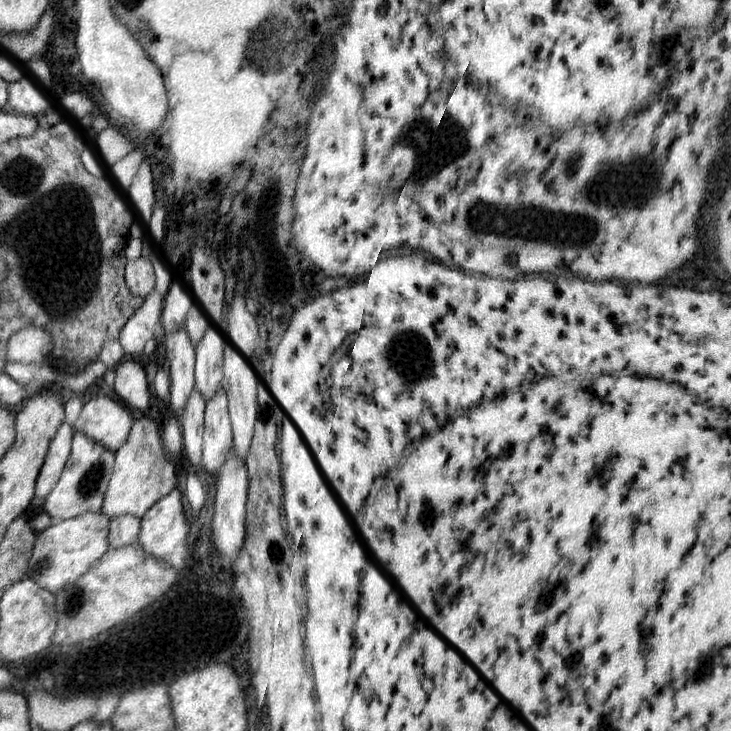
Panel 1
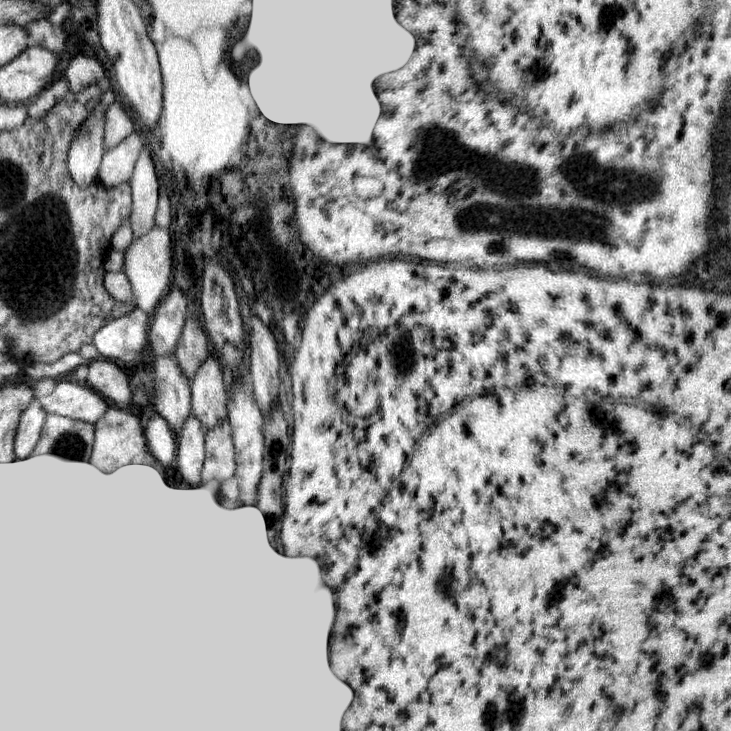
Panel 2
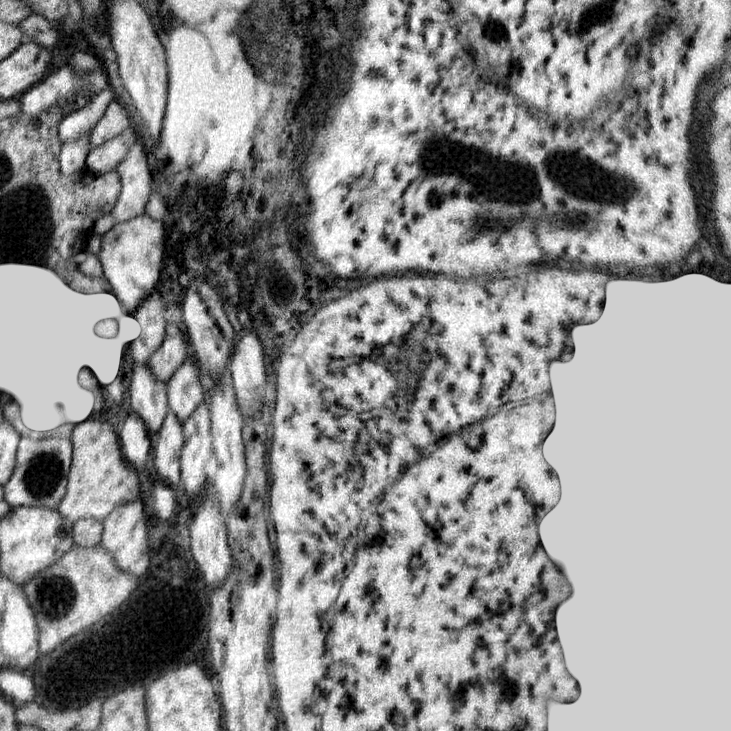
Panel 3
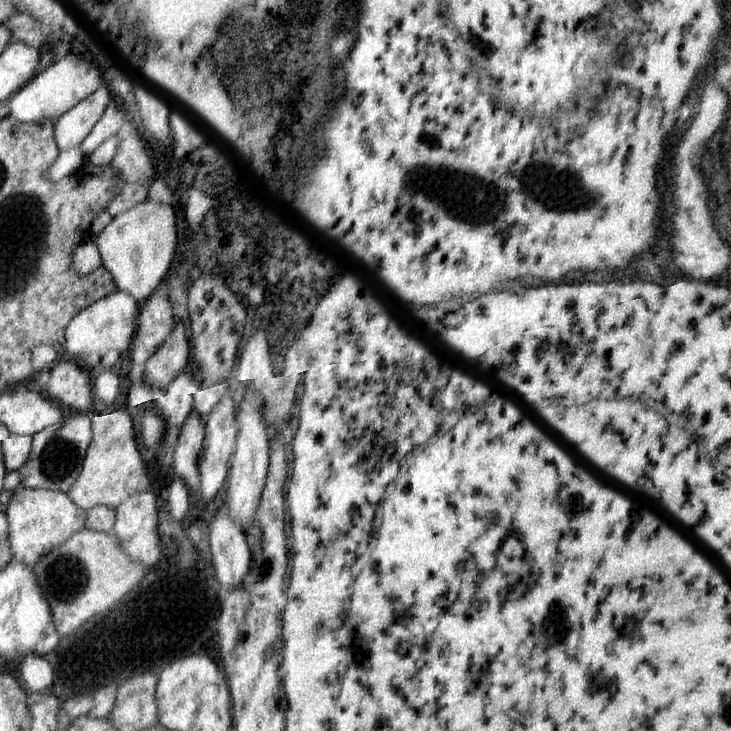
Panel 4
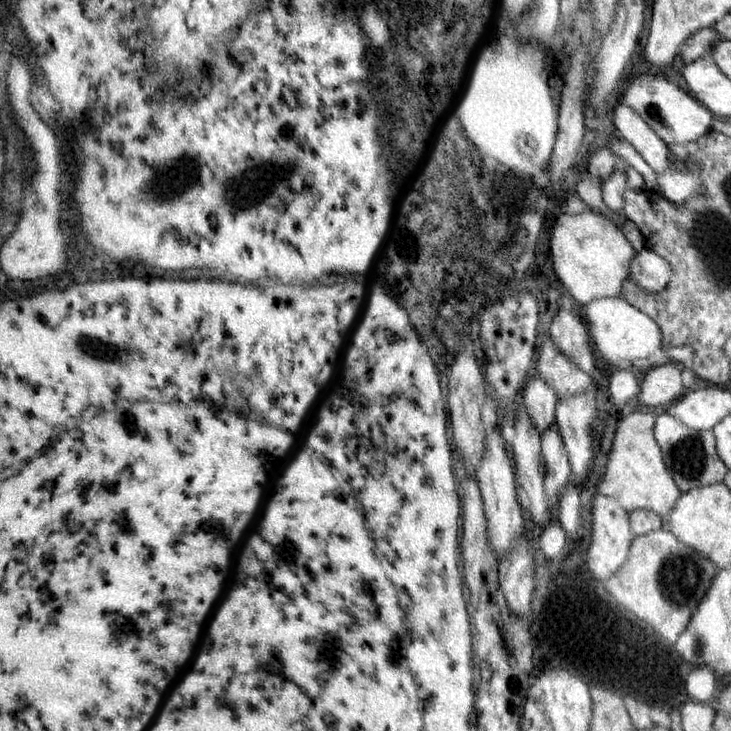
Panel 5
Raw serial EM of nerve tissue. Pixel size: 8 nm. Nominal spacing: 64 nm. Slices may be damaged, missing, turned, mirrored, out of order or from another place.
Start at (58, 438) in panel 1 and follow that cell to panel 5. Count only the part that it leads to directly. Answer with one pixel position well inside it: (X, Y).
(730, 436)

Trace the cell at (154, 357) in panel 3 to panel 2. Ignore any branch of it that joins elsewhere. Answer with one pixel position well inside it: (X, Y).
(193, 345)

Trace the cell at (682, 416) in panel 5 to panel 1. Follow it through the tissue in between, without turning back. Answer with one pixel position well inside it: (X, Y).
(109, 423)

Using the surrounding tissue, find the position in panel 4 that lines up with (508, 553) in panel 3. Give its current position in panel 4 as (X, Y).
(531, 524)

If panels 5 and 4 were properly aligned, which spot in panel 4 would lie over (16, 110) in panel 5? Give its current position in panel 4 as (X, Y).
(710, 116)

